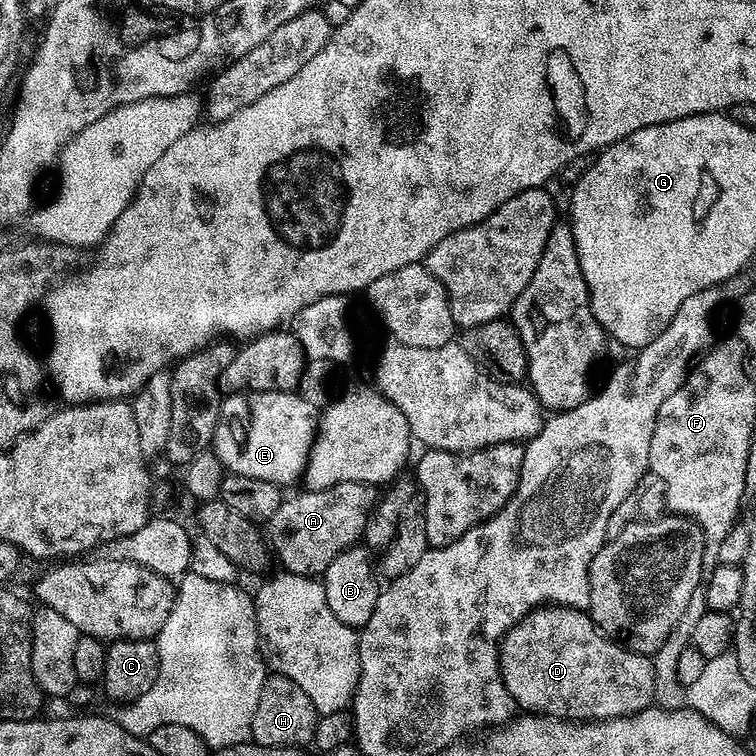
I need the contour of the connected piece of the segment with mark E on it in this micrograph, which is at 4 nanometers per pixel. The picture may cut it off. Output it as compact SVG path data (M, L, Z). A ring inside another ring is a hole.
M299 391L233 392L221 399L210 448L219 458L220 465L231 475L262 478L262 482L287 486L295 480L297 483L303 477L304 467L308 465L308 455L312 444L316 441L317 423L317 405L303 400Z

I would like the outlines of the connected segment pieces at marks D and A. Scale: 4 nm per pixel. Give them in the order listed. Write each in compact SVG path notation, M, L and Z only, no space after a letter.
M541 606L512 627L510 640L517 648L501 647L500 659L506 690L521 713L555 716L557 720L613 720L633 716L654 704L654 666L645 653L631 652L601 632L587 611L578 608Z
M342 482L330 486L326 490L318 490L317 492L300 490L297 496L289 495L266 522L266 543L271 555L275 559L276 556L280 559L279 567L285 572L293 572L299 576L324 573L330 561L338 558L338 554L353 547L363 537L368 516L372 513L377 499L377 489L371 484L363 484L362 482Z

